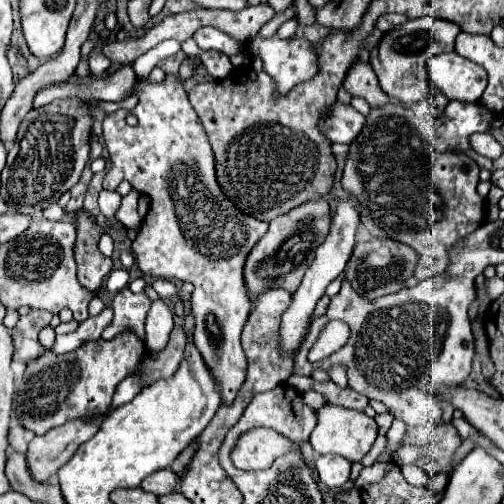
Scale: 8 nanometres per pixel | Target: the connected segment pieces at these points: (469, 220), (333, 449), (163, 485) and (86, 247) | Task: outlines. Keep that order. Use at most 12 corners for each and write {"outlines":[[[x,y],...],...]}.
{"outlines":[[[374,108],[342,186],[362,226],[420,254],[418,280],[486,218],[478,164]],[[326,404],[310,434],[316,454],[360,462],[378,424],[360,410]],[[170,468],[142,480],[142,488],[156,496],[176,490],[180,478]],[[78,216],[78,280],[94,292],[112,270],[98,250],[106,230]]]}

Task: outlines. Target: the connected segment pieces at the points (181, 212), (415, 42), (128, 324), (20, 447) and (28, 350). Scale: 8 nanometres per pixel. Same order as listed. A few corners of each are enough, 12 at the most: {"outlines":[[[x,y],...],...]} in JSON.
{"outlines":[[[178,78],[104,118],[150,196],[144,276],[194,284],[194,344],[230,404],[246,376],[242,268],[268,224],[232,208]],[[408,20],[372,50],[382,90],[402,104],[430,96],[426,62],[452,52],[460,26]],[[122,288],[114,300],[114,320],[102,338],[132,328],[145,339],[152,301],[146,292]],[[18,425],[8,441],[17,452],[26,453],[34,433]],[[32,310],[12,328],[14,360],[38,358],[44,348],[38,332],[48,326],[52,314]]]}

